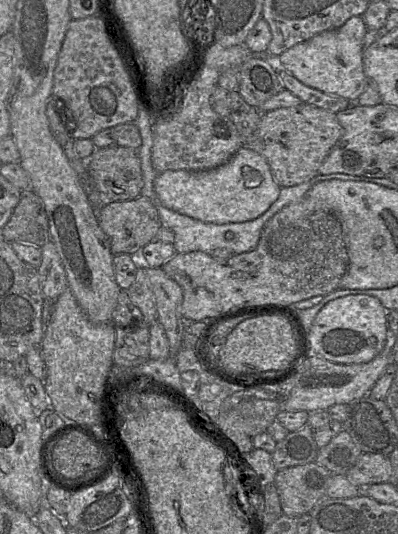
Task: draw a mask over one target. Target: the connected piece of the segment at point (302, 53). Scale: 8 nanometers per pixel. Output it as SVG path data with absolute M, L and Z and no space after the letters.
M353 16L341 27L321 32L283 52L276 58L277 67L282 67L306 86L356 102L367 85L363 68L367 30L363 16Z

